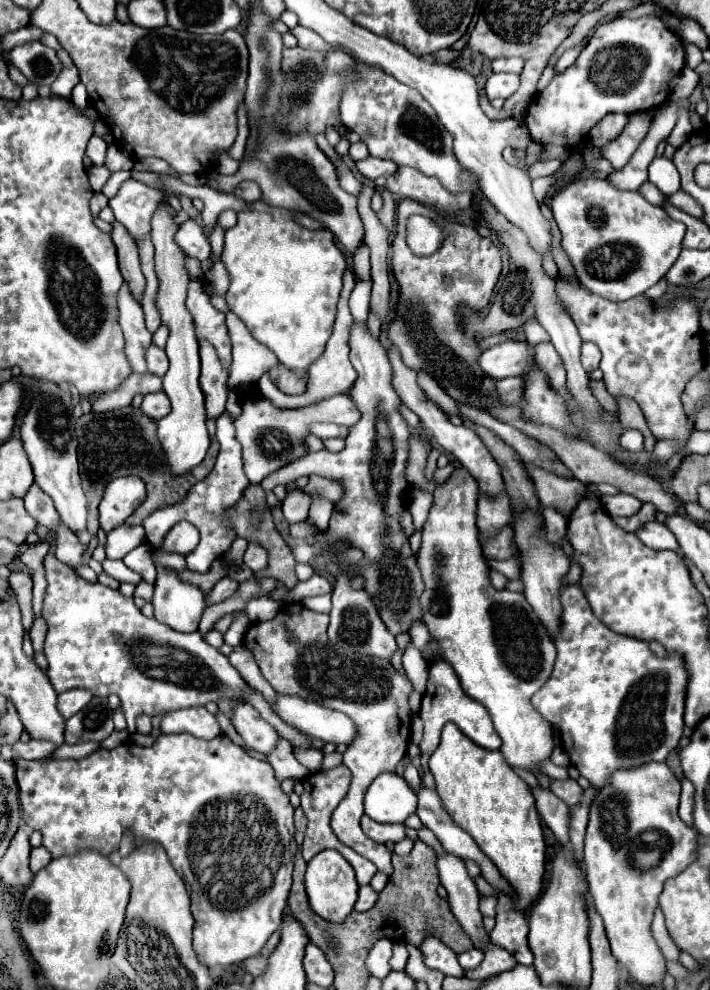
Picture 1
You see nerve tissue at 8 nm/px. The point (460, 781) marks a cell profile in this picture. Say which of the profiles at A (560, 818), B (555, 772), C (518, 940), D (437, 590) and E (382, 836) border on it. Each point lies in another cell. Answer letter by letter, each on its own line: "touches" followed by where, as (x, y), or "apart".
A: touches (536, 806)
B: apart
C: touches (517, 905)
D: touches (505, 759)
E: apart

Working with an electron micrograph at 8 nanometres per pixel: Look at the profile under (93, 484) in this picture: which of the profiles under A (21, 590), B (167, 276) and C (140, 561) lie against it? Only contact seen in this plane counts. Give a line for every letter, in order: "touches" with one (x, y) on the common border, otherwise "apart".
A: apart
B: touches (163, 450)
C: apart

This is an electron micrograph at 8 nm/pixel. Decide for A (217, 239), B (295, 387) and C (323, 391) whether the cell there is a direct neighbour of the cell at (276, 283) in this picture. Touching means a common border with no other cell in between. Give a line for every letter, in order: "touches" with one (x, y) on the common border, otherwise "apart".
A: touches (223, 244)
B: touches (289, 367)
C: touches (334, 320)

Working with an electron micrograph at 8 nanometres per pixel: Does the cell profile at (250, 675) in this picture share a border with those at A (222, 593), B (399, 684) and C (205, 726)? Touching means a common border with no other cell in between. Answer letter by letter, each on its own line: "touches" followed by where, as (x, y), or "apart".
A: apart
B: touches (259, 668)
C: apart

